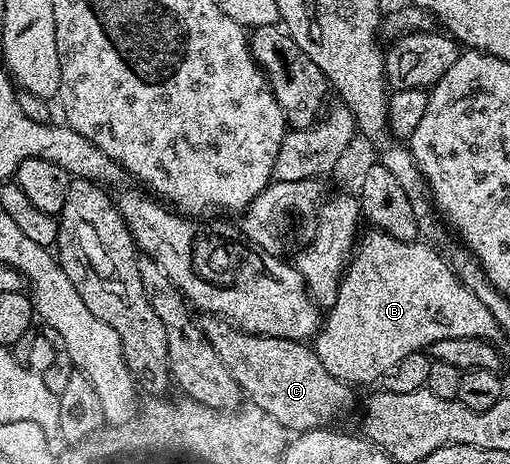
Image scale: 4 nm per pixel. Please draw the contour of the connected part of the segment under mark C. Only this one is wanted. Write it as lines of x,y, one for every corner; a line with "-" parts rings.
215,316
201,317
199,324
214,352
218,352
218,360
226,364
247,401
285,431
319,430
351,412
356,402
356,394
352,391
355,389
332,376
311,345
294,338
248,334
225,318

